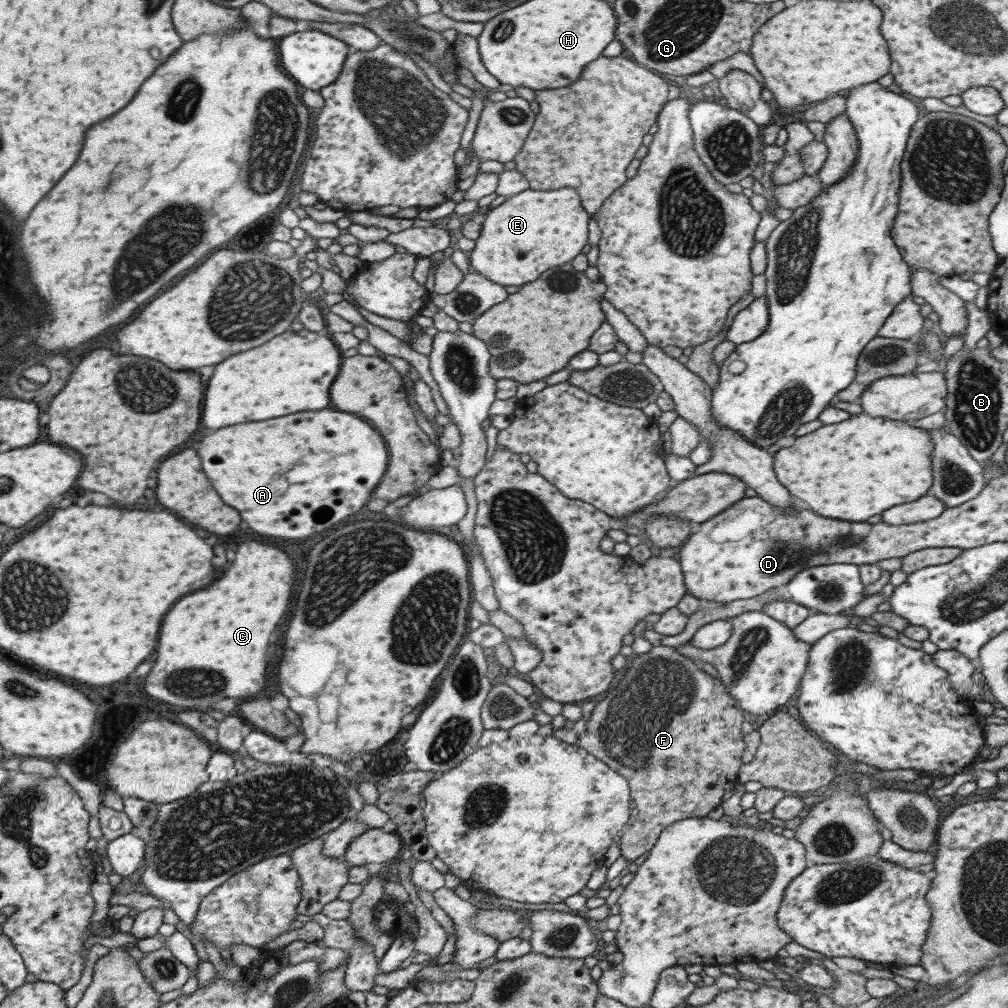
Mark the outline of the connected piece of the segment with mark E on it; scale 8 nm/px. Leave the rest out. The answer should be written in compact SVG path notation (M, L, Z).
M527 188L488 209L474 247L467 254L468 266L471 271L504 287L531 282L547 268L567 264L581 252L587 244L587 218L573 188L551 192Z

